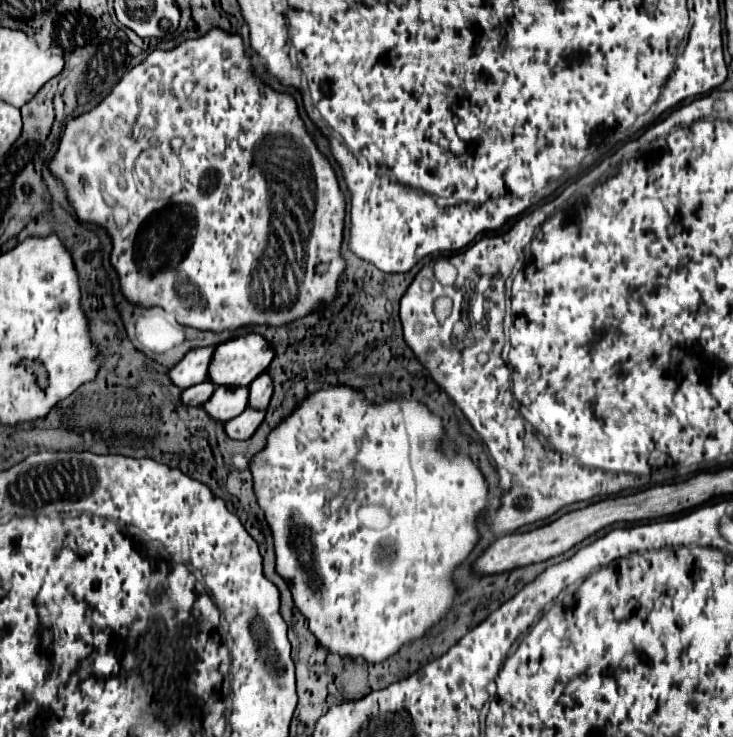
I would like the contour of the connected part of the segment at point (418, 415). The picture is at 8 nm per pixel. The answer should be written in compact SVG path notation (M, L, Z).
M336 385L328 389L318 389L308 395L284 423L276 425L266 439L266 447L252 457L250 471L254 477L254 495L264 511L266 523L272 531L274 551L276 551L276 573L284 577L292 591L292 599L302 615L308 619L308 629L320 643L320 647L328 649L328 653L340 657L362 657L366 663L380 663L400 651L400 647L420 639L426 631L436 625L440 619L448 615L456 597L460 595L454 585L456 569L468 559L476 543L480 541L478 519L488 503L488 483L478 469L478 465L468 457L456 451L442 451L444 425L438 415L434 415L424 403L414 399L382 399L370 401L362 389L354 389L350 385Z

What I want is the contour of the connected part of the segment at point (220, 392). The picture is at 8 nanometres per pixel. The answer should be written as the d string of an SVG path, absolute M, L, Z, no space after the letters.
M216 387L212 397L202 405L212 419L226 423L234 419L248 407L248 389L246 387Z

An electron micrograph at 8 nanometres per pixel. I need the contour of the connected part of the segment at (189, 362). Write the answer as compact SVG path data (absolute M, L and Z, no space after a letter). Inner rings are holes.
M214 347L190 351L174 369L170 369L168 375L172 383L176 383L176 387L180 389L188 389L190 385L206 381L212 353L214 353Z

